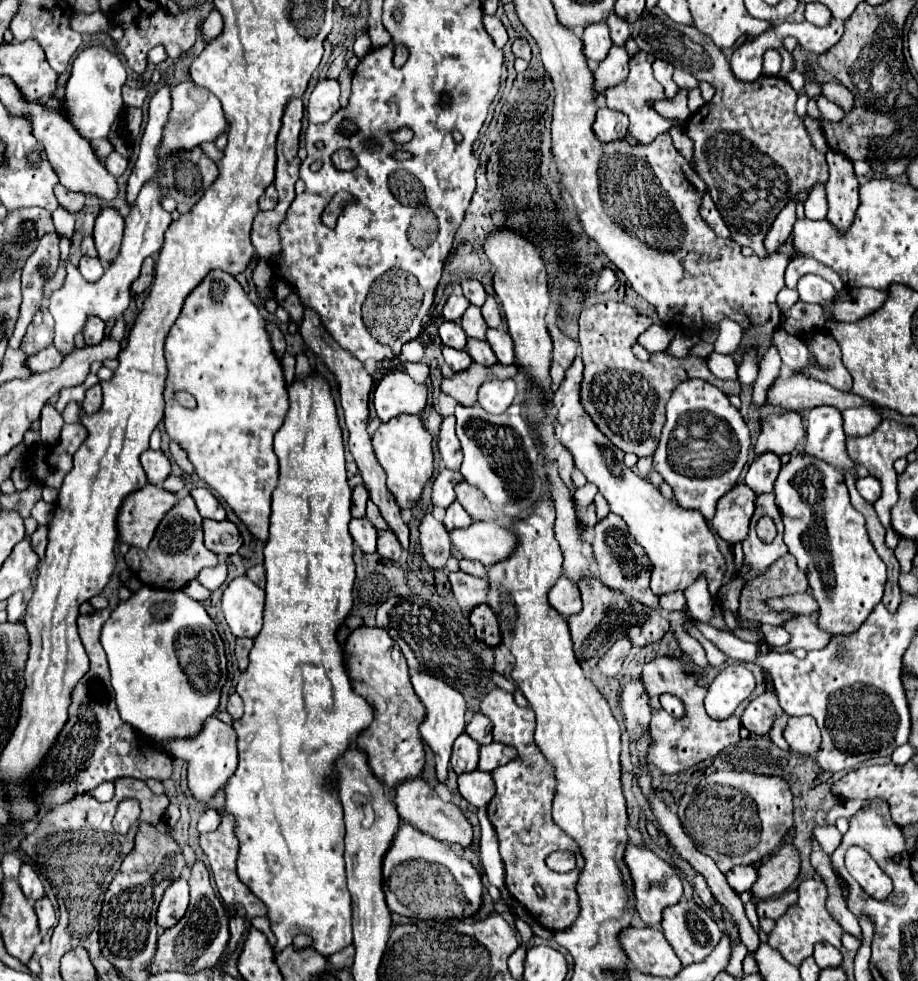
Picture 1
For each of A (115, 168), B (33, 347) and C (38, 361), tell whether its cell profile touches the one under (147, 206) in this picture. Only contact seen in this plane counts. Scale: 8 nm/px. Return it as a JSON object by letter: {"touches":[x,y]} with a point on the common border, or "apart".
{"A":"apart","B":{"touches":[53,336]},"C":{"touches":[58,350]}}

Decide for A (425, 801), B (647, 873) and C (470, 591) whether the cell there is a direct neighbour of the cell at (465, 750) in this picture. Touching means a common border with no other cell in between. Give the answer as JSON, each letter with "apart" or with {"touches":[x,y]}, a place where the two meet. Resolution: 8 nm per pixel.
{"A":"apart","B":"apart","C":"apart"}

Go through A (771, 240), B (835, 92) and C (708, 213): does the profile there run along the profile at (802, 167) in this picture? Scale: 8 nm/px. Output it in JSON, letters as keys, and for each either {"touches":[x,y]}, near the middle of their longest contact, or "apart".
{"A":{"touches":[770,227]},"B":"apart","C":{"touches":[719,213]}}

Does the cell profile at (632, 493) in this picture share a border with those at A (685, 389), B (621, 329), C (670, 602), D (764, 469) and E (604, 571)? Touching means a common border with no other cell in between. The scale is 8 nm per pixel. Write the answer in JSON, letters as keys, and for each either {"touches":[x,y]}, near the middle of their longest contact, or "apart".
{"A":{"touches":[695,510]},"B":{"touches":[588,414]},"C":{"touches":[670,592]},"D":"apart","E":{"touches":[640,547]}}

